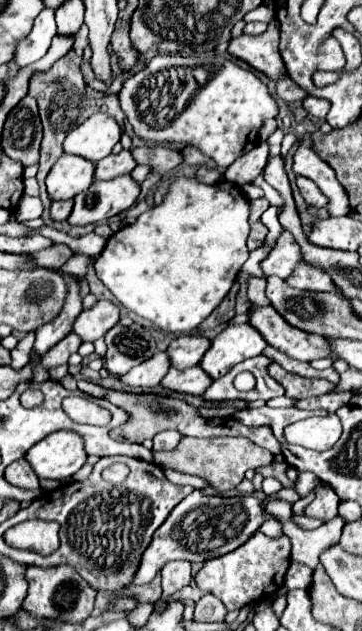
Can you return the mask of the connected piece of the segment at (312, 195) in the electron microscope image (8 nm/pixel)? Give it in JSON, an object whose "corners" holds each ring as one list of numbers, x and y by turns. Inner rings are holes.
{"corners":[[297,177,297,187,303,195,303,199,313,205,313,207,325,207,327,205,327,197,321,193,321,189,307,177]]}

